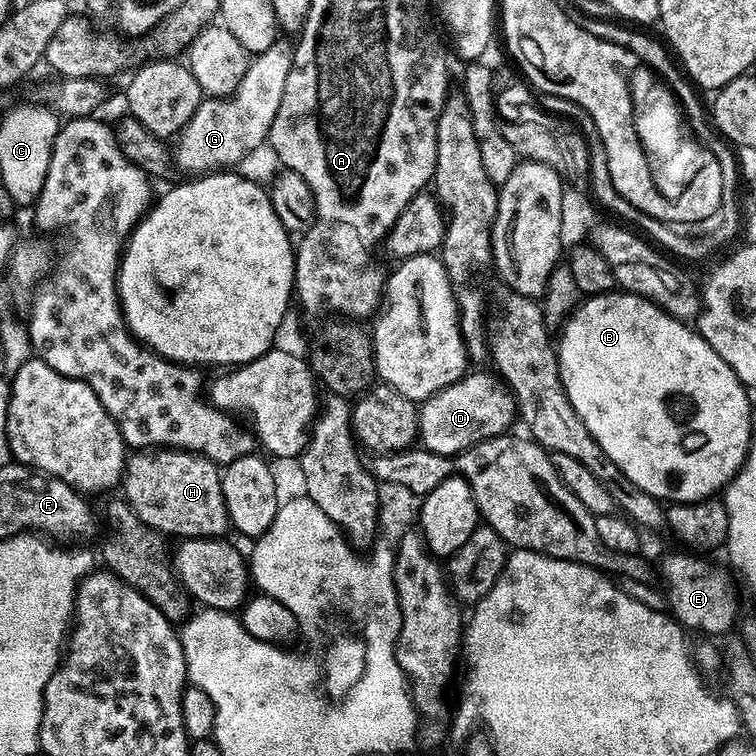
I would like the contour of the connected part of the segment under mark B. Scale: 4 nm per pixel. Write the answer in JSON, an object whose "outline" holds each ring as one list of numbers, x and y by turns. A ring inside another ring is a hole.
{"outline":[[613,290,603,292,601,296,589,296,572,312,571,316,564,321,563,328,558,332,558,343,555,345,556,360,560,363,560,377,562,386,566,390,566,398,570,398,570,406,586,422,586,430,602,446,602,450,646,494,653,496,661,502,675,502,677,504,693,504,699,500,706,500,723,493,728,483,735,478,744,464,744,459,750,446,750,438,754,435,752,428,752,400,749,389,744,387,743,382,722,362,722,354,710,346,710,342,702,339,695,327,689,326,683,320,675,320,669,312,647,300,645,296,636,296,632,292]]}

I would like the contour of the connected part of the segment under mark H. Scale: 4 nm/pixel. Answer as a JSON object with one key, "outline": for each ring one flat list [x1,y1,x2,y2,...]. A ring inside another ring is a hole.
{"outline":[[180,448,136,450,124,465,122,496,143,524,165,537,220,538,230,528,221,475,221,469,213,460,199,456,197,452,184,452]]}

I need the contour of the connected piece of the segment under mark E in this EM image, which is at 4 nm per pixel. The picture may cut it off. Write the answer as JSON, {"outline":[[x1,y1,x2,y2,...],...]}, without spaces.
{"outline":[[679,551,670,553,661,562,660,568,658,564,658,576,660,574,664,579,663,591,666,593,666,604,668,600,669,608,667,611,674,617,676,623,685,629,709,632,712,636,718,635,719,632,731,633,742,616,740,600,736,597,736,584,732,581,733,573,727,567,719,568,716,564,707,564,706,561,699,560,704,558,691,551]]}

